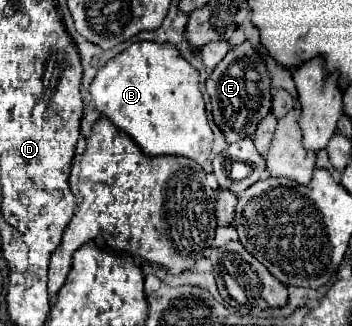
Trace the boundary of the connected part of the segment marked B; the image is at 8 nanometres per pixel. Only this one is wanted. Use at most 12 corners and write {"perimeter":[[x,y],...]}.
{"perimeter":[[134,42],[90,86],[148,156],[204,164],[214,134],[198,70]]}

